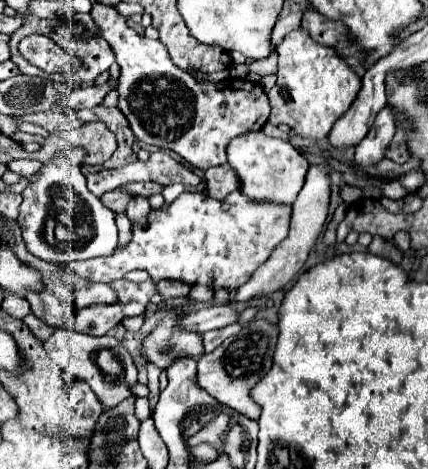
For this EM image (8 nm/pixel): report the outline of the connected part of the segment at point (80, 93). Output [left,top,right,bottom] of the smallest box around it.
[57,81,117,109]

